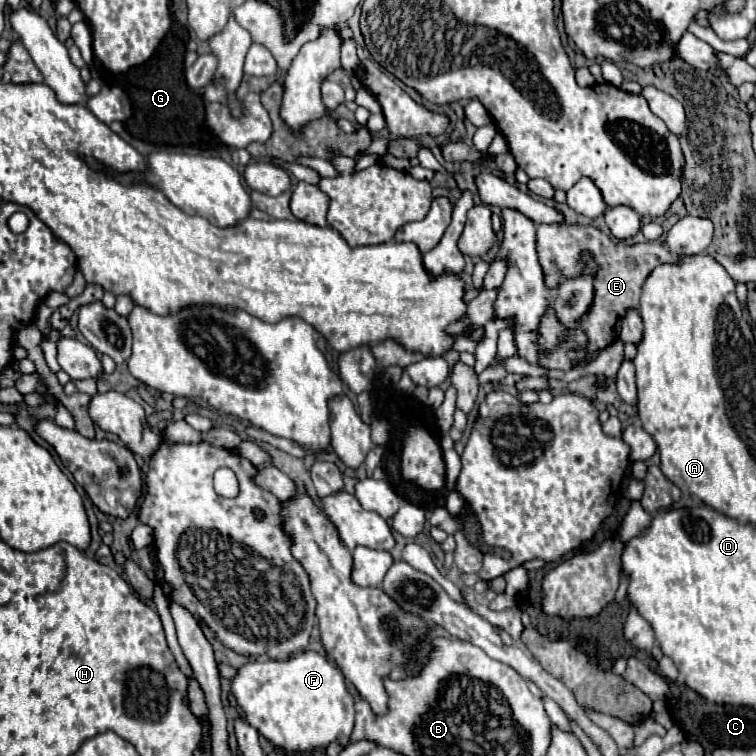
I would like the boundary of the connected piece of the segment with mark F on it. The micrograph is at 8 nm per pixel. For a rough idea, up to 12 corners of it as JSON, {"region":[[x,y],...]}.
{"region":[[304,650],[248,662],[232,694],[278,750],[346,746],[354,698]]}

